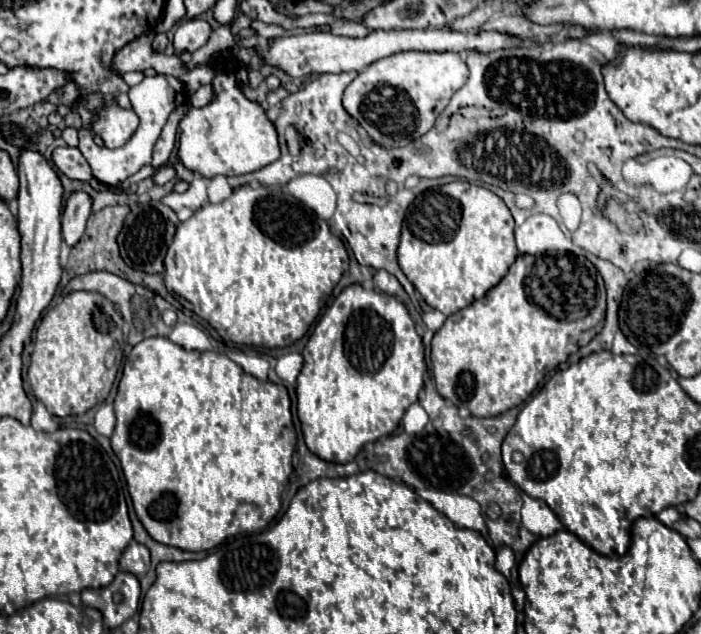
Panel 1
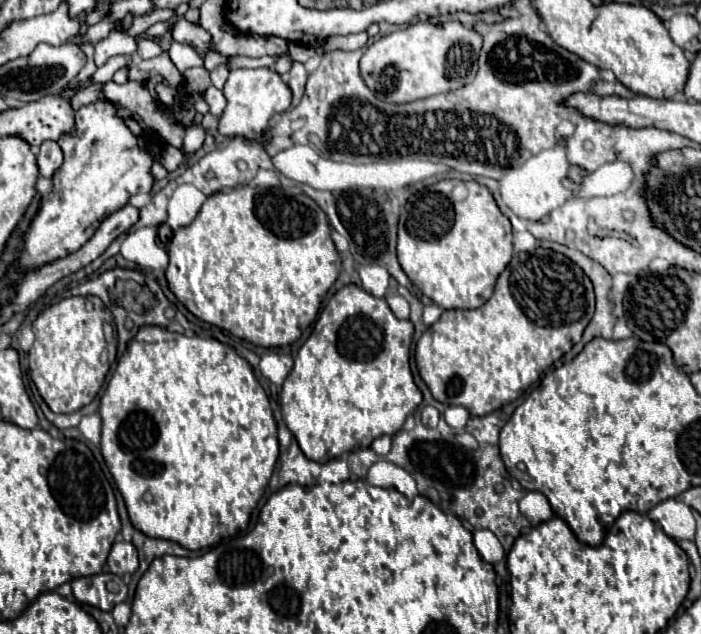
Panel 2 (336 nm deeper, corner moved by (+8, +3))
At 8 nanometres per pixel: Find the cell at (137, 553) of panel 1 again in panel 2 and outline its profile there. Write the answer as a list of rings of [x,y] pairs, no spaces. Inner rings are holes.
[[[114,542],[108,556],[108,568],[112,574],[118,574],[118,576],[136,572],[138,570],[136,548],[130,542]]]

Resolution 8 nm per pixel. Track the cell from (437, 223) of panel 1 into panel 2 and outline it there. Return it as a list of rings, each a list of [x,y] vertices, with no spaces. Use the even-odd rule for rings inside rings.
[[[440,180],[416,192],[400,212],[398,224],[398,260],[404,274],[434,304],[450,308],[480,308],[494,292],[496,278],[512,258],[512,226],[500,212],[492,192],[476,182]]]

